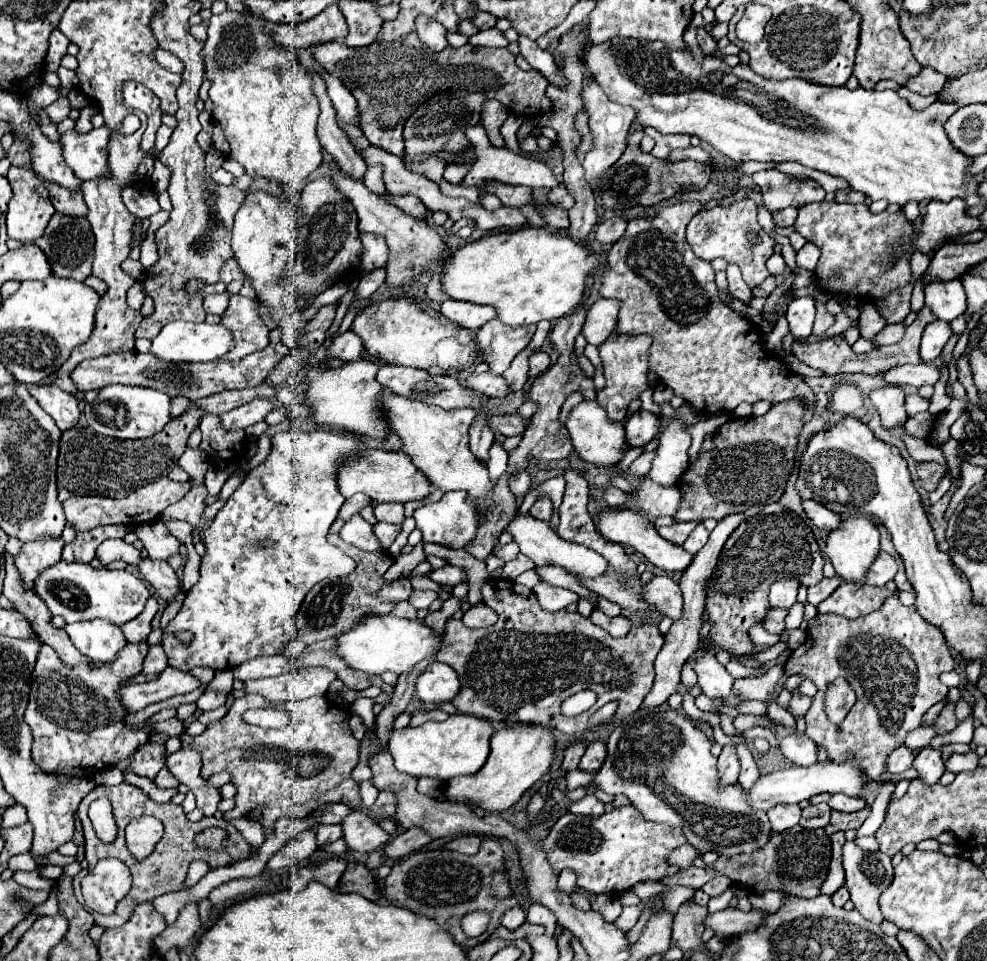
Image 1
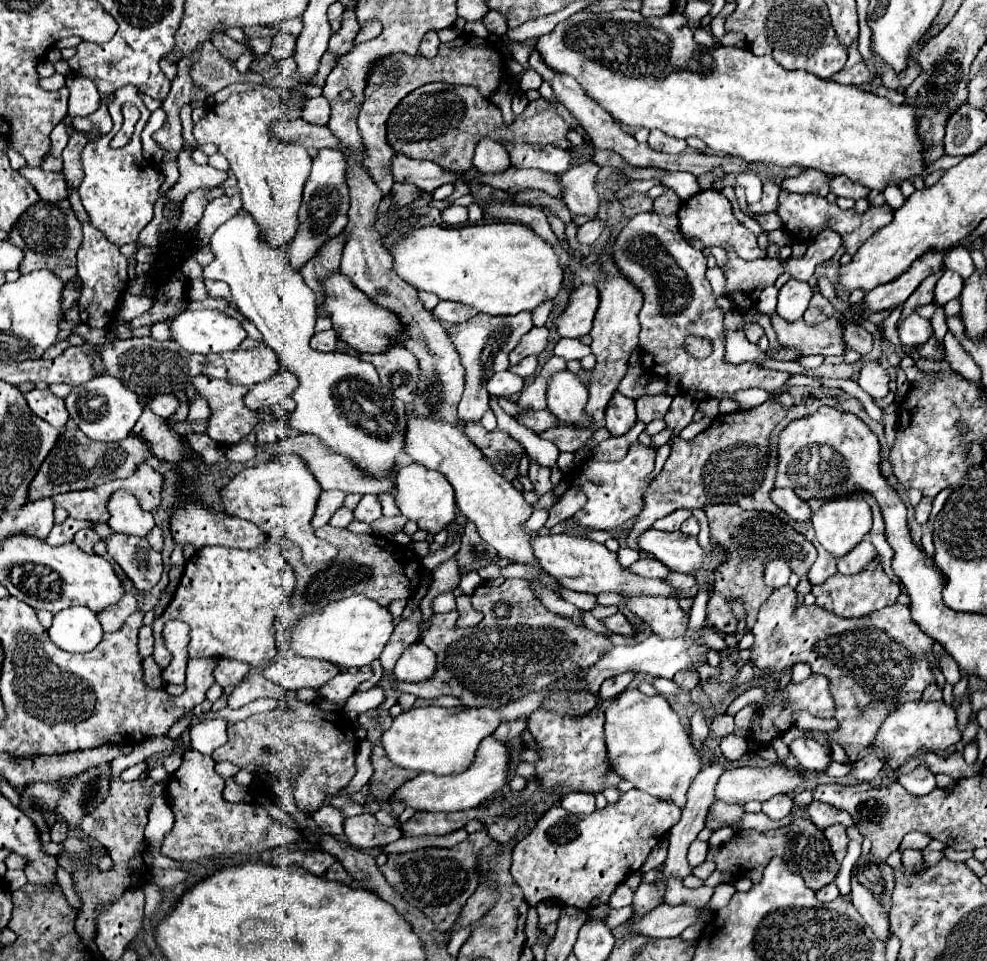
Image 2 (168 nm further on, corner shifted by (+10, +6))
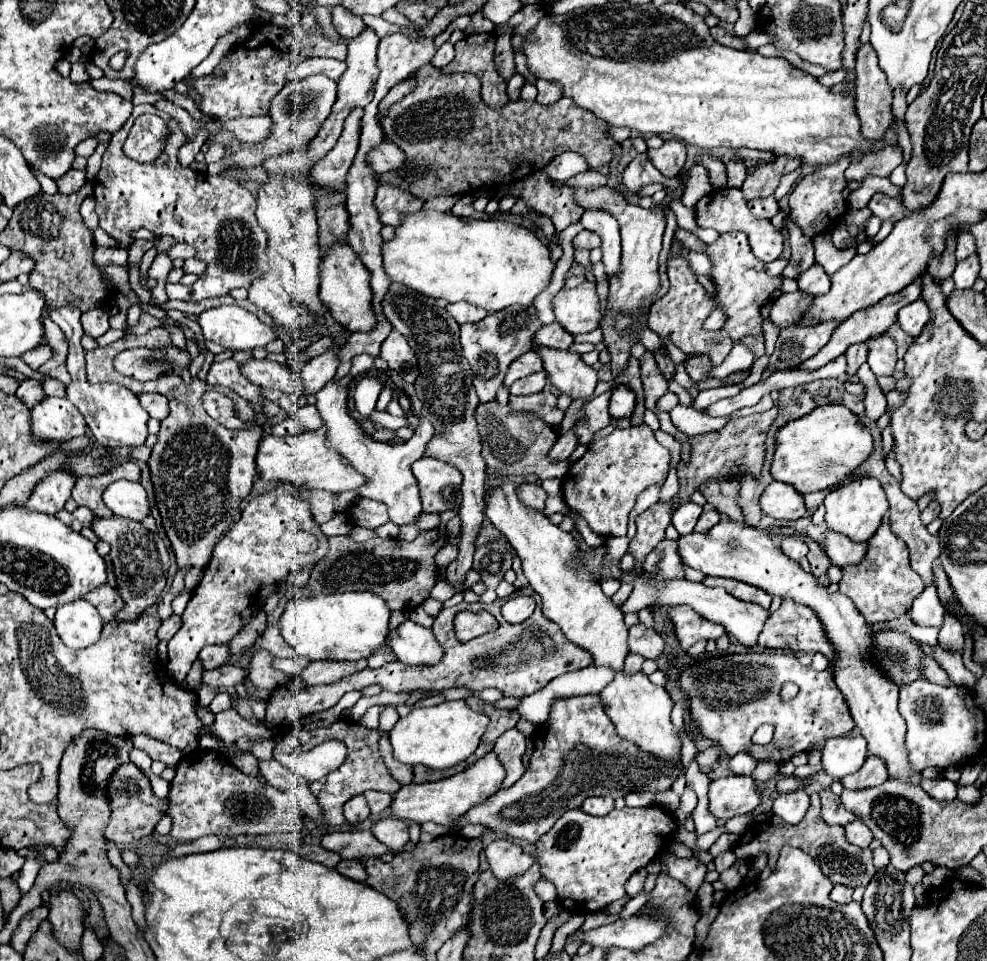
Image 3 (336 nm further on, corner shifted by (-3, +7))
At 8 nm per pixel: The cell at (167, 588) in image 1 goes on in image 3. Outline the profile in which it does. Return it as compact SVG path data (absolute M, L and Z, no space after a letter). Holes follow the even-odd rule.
M118 516L96 518L92 522L92 530L96 532L96 536L100 540L110 542L110 546L112 546L110 558L114 562L114 574L118 576L118 592L122 594L122 598L126 602L122 612L116 616L116 620L118 622L134 620L136 616L140 616L148 606L152 606L158 600L158 596L162 594L162 590L166 586L166 574L170 568L168 548L158 534L146 530L140 522L118 518Z

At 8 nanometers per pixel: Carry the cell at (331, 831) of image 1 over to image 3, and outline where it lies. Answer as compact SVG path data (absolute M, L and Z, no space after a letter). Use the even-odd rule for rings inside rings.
M354 796L352 800L348 800L348 802L344 804L342 810L344 810L344 818L346 818L348 824L360 824L360 822L364 822L364 820L368 818L368 814L370 814L370 808L366 806L364 796Z

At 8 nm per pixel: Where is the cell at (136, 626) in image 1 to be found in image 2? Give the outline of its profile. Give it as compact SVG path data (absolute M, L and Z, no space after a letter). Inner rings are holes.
M123 595L121 601L117 601L115 605L99 611L97 617L99 617L99 623L103 625L103 629L107 633L113 633L113 631L121 629L125 617L129 617L129 613L133 613L137 609L139 609L139 603L137 603L135 595Z

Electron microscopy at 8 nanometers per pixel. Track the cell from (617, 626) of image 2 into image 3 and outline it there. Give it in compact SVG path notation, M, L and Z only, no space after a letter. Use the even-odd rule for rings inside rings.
M634 624L628 634L628 648L632 654L640 654L644 658L656 660L662 654L664 640L654 628L646 628L644 624Z

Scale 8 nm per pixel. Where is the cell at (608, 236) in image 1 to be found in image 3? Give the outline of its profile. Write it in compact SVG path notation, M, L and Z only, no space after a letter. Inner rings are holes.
M582 230L582 232L574 238L574 242L572 242L572 244L574 244L574 246L578 246L578 248L594 250L594 248L600 248L600 246L602 246L602 240L600 240L600 236L598 236L596 232Z

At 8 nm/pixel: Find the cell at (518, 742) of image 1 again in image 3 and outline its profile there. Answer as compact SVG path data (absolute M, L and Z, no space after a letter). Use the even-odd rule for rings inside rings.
M488 752L486 756L476 760L472 766L468 766L466 770L462 770L450 778L442 778L442 780L428 782L428 784L402 786L392 798L392 804L390 804L392 816L410 820L416 824L432 820L436 824L448 826L450 832L456 832L456 828L452 828L452 820L466 814L472 806L482 804L492 794L496 794L500 790L498 784L502 784L504 774L506 774L506 770L502 768L502 764L498 764L498 756L494 756L494 752Z

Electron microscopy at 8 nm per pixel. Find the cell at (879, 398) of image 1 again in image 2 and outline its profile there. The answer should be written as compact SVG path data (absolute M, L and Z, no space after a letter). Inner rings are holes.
M863 361L859 385L873 399L881 399L889 393L889 381L891 381L891 377L889 377L885 365L881 365L879 361Z

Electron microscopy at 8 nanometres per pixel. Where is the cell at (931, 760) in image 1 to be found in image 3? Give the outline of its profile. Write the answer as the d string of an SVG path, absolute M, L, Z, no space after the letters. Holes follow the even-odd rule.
M936 778L936 780L922 780L920 782L922 790L928 792L934 800L954 800L956 798L956 784L946 780L946 778Z

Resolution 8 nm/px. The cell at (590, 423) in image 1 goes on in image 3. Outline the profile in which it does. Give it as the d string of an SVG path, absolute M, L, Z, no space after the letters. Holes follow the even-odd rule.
M538 350L544 362L544 370L550 382L572 400L590 400L598 384L598 374L594 368L586 366L578 354L568 350Z

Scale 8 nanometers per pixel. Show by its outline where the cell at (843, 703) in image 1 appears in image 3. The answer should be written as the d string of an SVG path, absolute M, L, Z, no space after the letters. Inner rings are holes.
M726 654L726 656L702 660L700 664L692 664L684 668L678 682L688 698L694 722L700 726L704 736L714 740L722 748L722 752L728 756L748 750L756 760L784 762L784 760L790 760L798 752L822 748L828 738L842 736L856 726L842 692L838 692L838 686L834 684L834 676L830 674L830 670L816 672L812 666L802 666L794 654ZM784 682L794 682L800 688L798 696L790 702L780 702L780 686ZM756 716L760 716L762 724L770 722L776 728L772 742L766 746L756 746L750 742L752 734L760 726L756 722Z

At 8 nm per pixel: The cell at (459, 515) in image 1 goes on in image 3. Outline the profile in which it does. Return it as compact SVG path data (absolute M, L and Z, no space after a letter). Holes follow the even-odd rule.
M420 458L414 462L412 472L420 486L422 510L428 514L442 514L456 510L462 502L462 474L452 466L436 458Z

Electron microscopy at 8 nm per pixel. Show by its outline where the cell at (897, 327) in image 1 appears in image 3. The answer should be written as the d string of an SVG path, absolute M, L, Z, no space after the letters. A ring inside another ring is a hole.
M866 342L852 344L852 346L846 350L846 358L848 358L848 372L846 372L846 374L848 374L848 376L856 374L856 368L866 362L866 356L868 356Z

